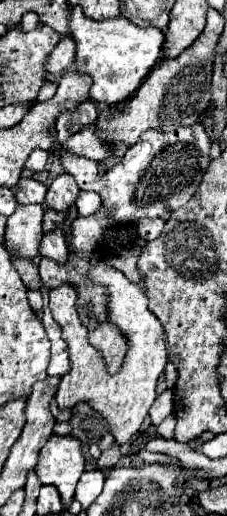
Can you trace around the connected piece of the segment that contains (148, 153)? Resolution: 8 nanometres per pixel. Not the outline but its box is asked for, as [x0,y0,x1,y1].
[49,124,209,224]

